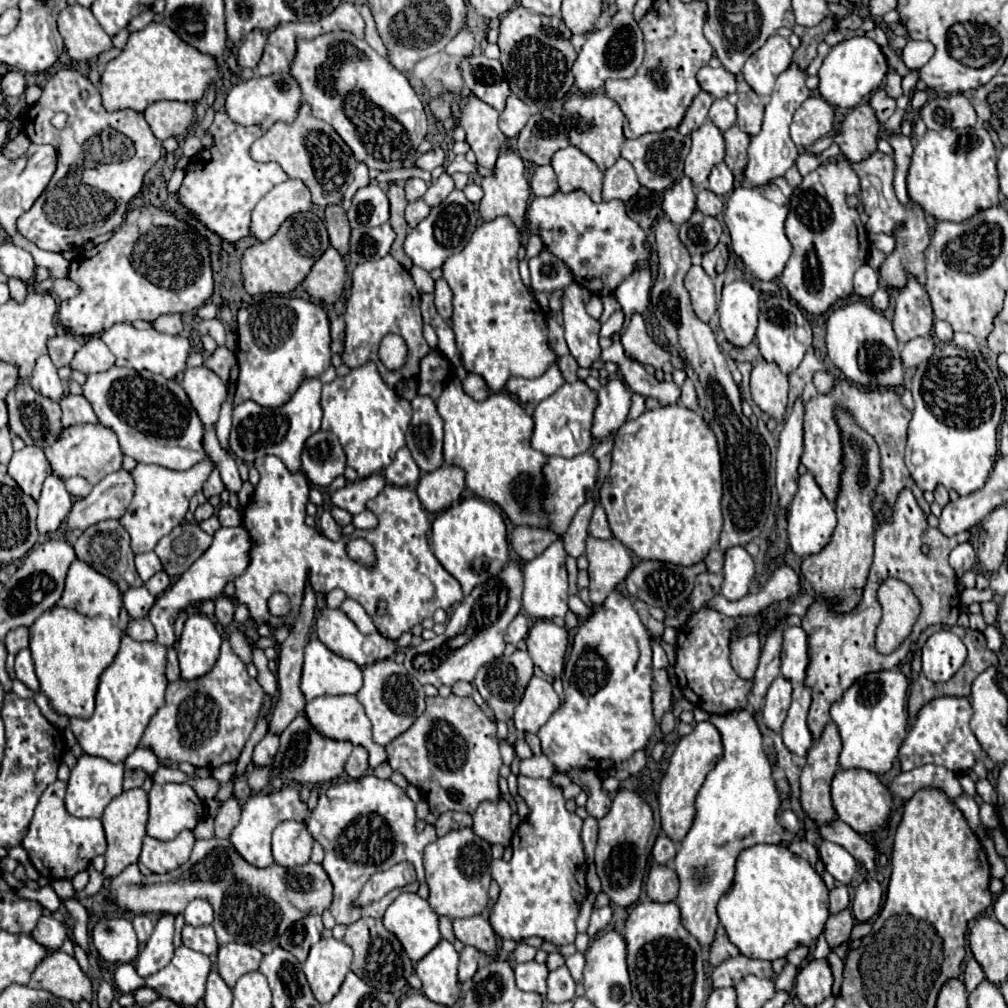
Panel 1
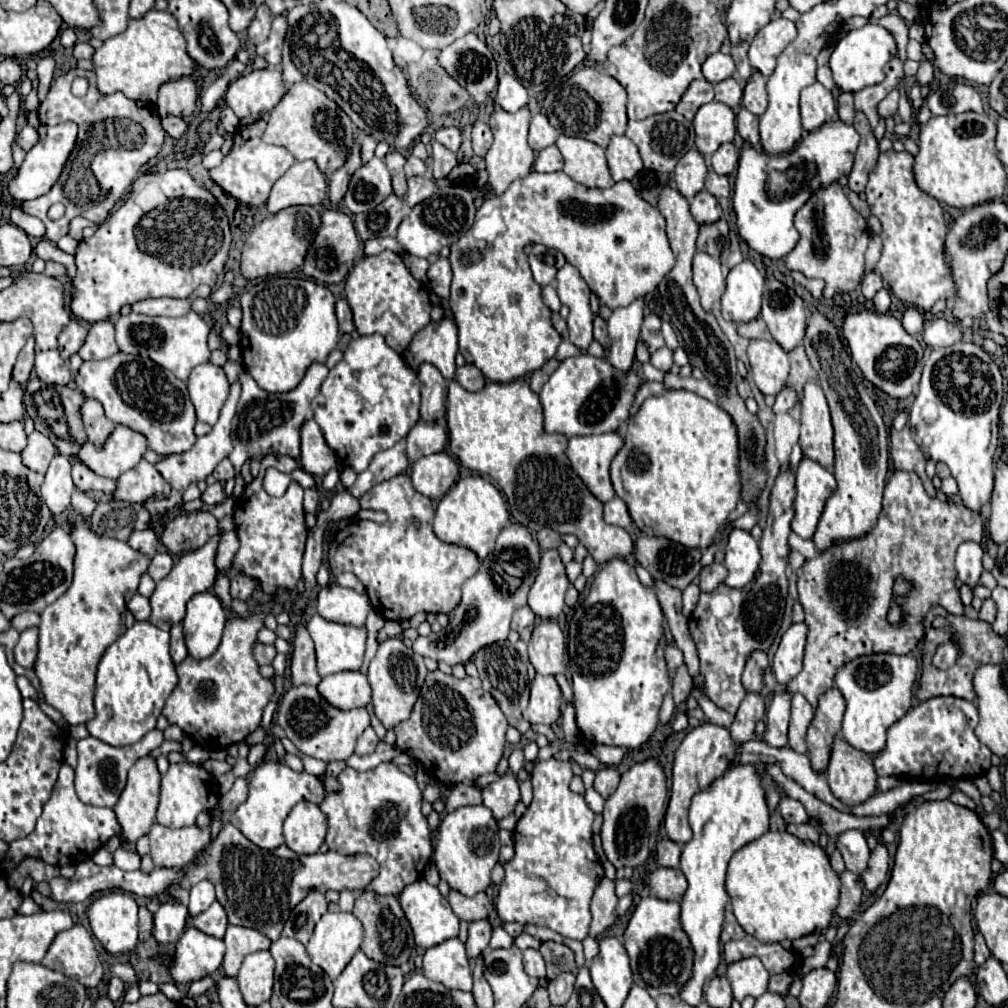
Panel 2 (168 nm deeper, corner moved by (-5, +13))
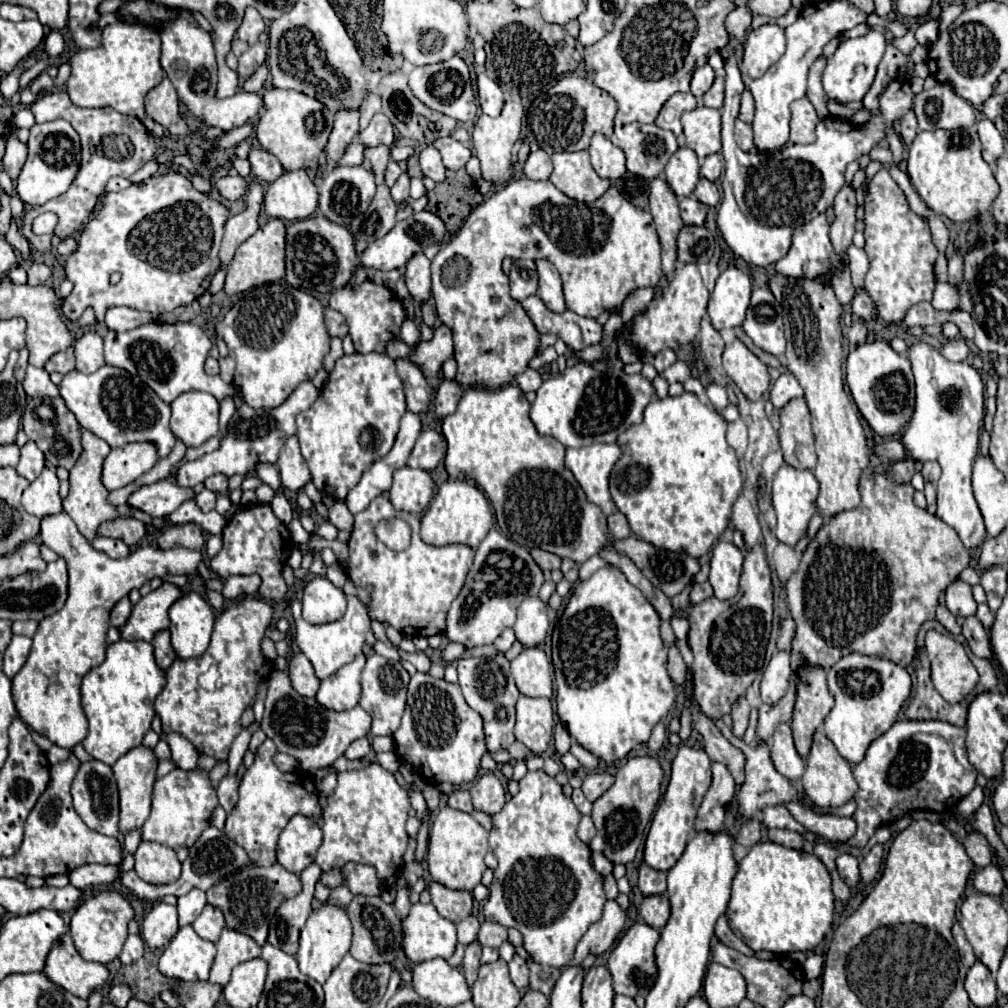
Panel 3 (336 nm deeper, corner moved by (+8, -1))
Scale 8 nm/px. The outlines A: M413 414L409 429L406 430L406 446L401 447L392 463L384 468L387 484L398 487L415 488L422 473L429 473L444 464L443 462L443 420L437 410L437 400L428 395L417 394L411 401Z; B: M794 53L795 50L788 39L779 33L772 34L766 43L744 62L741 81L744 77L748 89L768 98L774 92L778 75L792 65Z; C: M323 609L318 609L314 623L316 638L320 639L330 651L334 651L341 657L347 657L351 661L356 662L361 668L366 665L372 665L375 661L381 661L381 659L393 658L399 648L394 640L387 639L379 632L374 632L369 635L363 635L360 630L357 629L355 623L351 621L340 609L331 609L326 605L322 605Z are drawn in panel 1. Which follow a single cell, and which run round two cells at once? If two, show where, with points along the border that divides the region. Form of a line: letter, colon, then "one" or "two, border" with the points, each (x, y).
A: two, border (406, 445), (414, 459), (422, 472)
B: one
C: one

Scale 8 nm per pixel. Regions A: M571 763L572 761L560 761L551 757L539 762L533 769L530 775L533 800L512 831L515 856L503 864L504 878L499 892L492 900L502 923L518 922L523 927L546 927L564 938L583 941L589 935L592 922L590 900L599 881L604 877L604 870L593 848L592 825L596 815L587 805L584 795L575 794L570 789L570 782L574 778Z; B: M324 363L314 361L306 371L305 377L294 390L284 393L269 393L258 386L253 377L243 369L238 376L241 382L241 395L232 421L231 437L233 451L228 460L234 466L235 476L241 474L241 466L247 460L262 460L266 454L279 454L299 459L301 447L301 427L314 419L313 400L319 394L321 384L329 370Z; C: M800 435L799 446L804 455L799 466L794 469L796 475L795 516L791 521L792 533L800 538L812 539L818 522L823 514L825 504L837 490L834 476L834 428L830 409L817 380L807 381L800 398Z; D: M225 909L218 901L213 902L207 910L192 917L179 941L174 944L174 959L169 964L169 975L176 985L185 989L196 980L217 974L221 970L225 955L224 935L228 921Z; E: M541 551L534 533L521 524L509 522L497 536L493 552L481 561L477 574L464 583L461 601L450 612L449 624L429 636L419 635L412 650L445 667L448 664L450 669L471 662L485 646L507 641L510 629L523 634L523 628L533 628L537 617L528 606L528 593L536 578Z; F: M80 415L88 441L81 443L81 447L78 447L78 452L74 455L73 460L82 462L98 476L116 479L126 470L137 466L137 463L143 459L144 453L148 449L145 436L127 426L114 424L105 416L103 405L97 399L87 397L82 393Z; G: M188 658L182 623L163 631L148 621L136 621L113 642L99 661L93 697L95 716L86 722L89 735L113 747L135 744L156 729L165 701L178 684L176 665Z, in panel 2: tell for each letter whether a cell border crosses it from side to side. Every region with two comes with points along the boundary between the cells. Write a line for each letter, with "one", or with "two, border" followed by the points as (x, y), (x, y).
A: one
B: one
C: two, border (804, 457), (814, 459), (824, 467), (832, 470)
D: two, border (190, 924), (209, 936), (223, 939)
E: two, border (527, 605), (519, 607), (512, 614), (509, 622), (510, 628)
F: two, border (116, 425), (99, 444), (88, 441)
G: two, border (170, 631), (169, 655), (176, 664)

